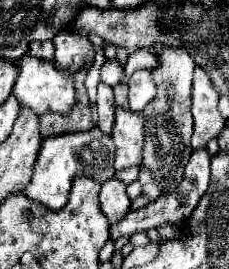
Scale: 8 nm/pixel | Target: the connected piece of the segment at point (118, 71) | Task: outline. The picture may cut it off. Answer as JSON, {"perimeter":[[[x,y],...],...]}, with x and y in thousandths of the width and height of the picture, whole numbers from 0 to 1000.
{"perimeter":[[[463,223],[441,253],[441,301],[493,323],[528,309],[546,283],[541,245],[511,223]]]}

